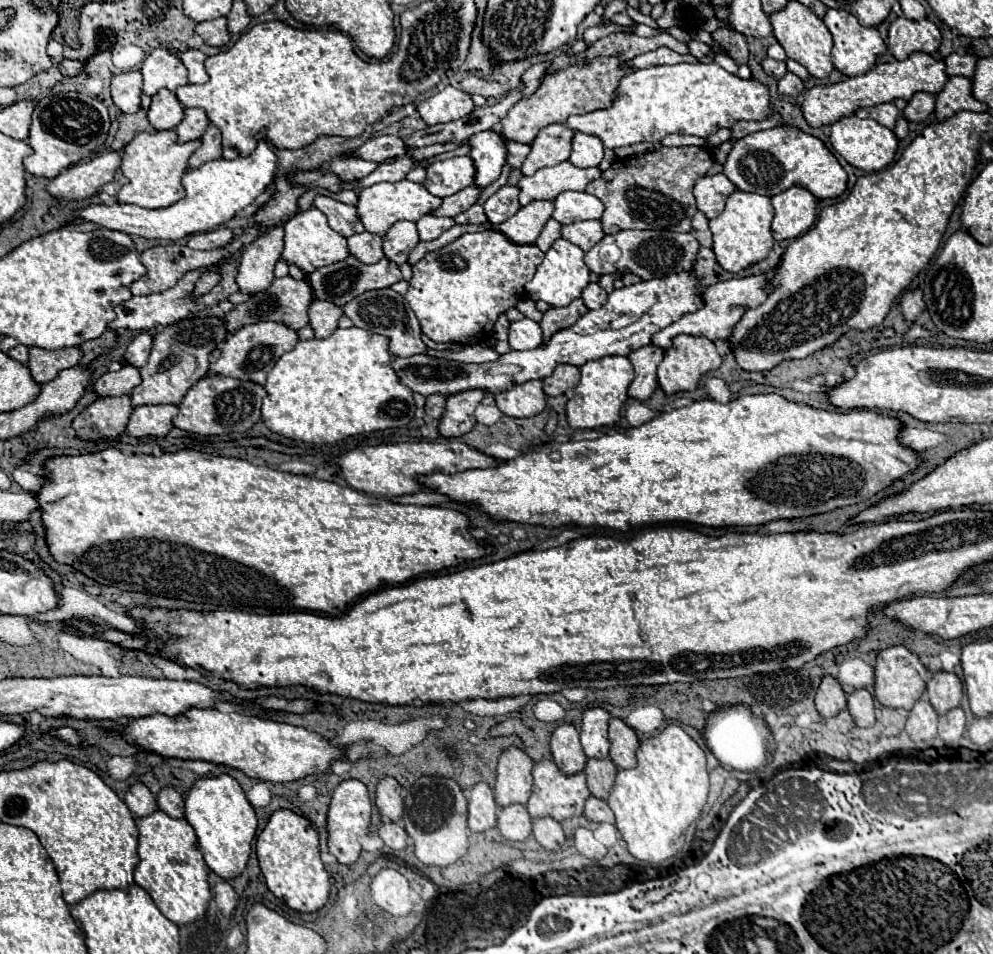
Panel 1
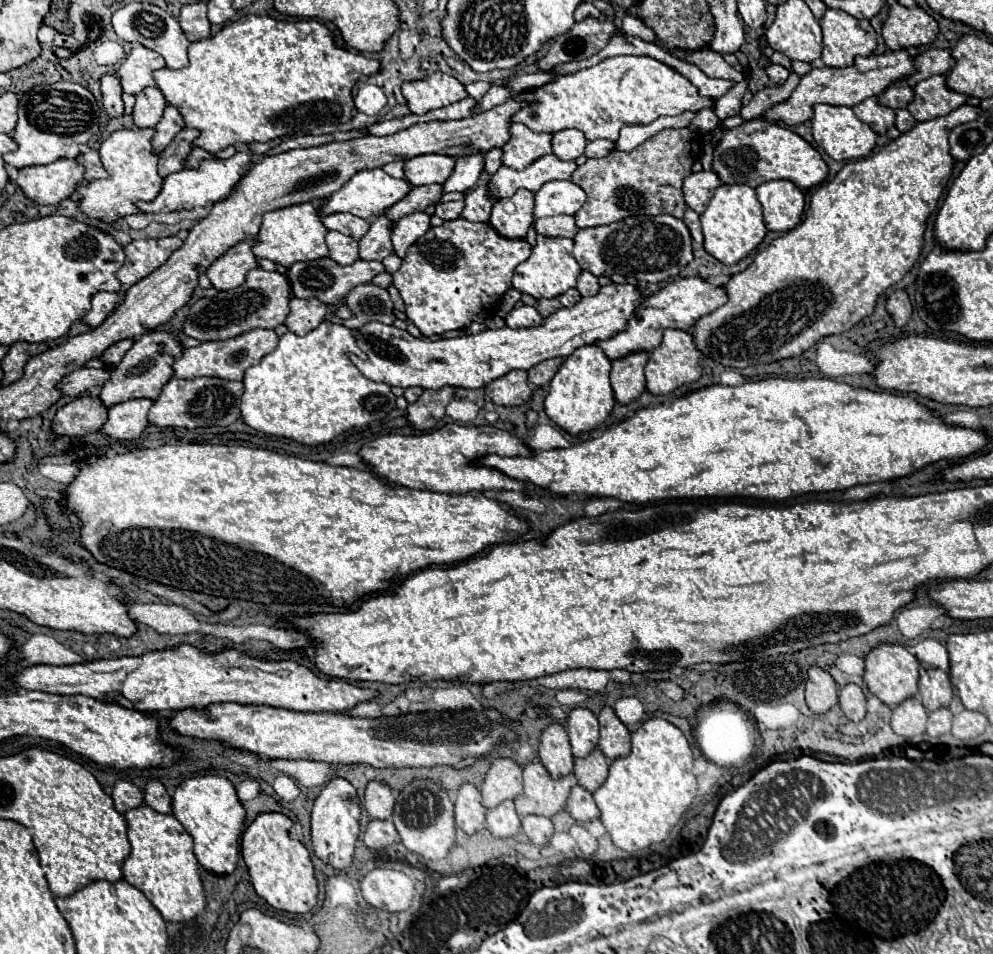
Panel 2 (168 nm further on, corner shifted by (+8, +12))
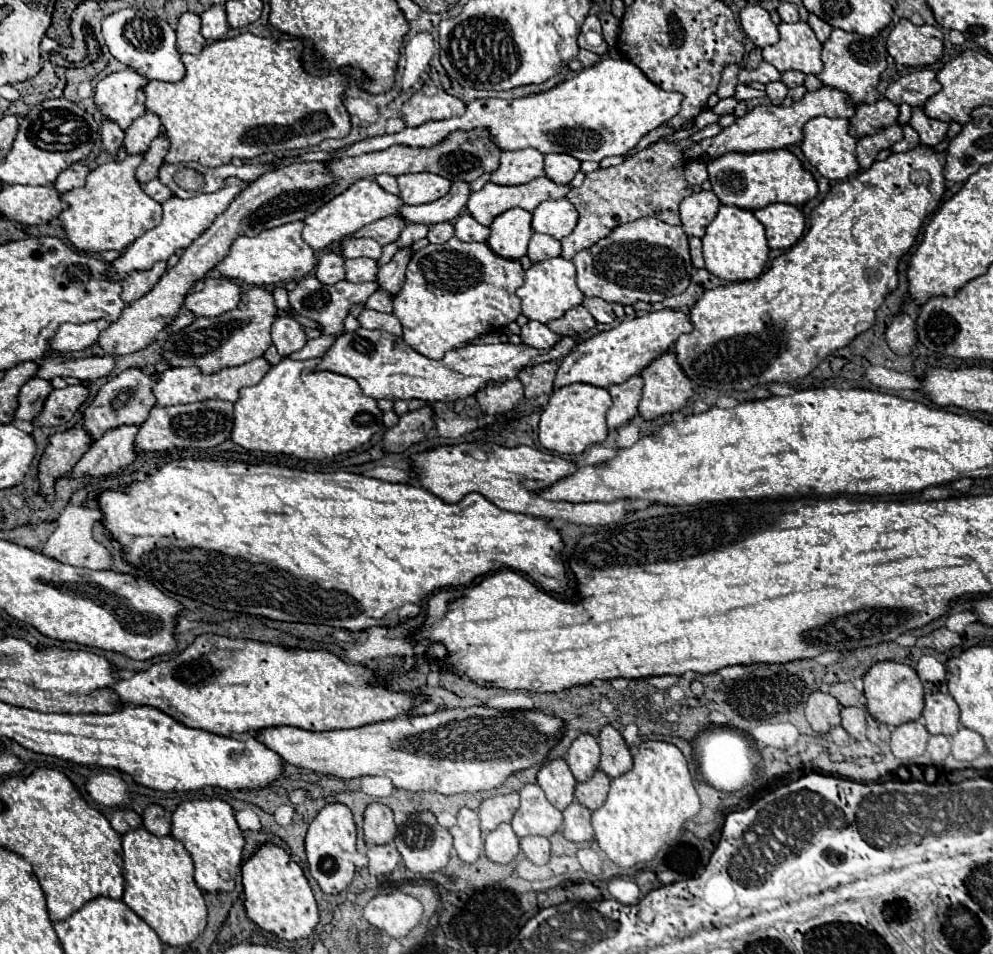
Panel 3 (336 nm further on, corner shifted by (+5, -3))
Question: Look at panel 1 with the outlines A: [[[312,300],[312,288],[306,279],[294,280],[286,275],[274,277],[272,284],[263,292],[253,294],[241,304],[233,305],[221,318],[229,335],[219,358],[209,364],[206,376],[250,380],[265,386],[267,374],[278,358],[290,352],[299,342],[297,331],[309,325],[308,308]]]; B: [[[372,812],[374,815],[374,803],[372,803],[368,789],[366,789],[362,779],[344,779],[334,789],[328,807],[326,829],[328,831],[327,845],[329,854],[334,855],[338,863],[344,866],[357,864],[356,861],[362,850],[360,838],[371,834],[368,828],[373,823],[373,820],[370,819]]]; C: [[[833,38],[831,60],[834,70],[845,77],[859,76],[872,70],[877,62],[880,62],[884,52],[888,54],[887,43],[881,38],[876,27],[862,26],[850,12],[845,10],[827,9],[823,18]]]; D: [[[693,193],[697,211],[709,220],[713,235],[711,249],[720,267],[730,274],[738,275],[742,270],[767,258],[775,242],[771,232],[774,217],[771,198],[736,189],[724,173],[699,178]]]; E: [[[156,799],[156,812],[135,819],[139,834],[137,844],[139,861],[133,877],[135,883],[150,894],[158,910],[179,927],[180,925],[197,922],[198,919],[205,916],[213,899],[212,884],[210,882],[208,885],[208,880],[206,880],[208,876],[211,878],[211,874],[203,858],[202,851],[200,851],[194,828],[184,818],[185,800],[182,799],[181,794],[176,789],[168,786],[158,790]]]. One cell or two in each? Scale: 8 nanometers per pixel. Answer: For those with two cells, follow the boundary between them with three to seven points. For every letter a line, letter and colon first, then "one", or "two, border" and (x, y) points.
A: two, border (296, 331), (278, 321), (261, 320), (244, 325), (229, 335)
B: one
C: one
D: two, border (737, 189), (725, 200), (723, 209), (709, 220)
E: two, border (157, 809), (165, 811), (171, 817), (183, 818)

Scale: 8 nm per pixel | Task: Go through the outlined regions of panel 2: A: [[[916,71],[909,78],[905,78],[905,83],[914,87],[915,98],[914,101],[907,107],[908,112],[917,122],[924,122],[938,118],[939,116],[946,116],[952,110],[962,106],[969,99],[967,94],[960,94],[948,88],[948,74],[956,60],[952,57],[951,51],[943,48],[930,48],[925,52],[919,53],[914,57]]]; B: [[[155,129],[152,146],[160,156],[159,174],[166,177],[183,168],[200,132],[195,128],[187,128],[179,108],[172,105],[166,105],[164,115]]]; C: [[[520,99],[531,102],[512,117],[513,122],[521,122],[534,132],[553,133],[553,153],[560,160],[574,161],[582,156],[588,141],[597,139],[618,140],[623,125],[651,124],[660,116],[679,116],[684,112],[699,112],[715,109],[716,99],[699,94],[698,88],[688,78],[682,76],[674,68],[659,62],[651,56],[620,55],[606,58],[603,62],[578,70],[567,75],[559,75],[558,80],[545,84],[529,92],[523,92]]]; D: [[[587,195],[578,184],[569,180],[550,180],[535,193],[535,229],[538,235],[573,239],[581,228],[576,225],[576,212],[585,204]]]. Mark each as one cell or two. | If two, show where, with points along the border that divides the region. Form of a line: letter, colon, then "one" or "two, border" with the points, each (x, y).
A: two, border (947, 74), (938, 73), (930, 75), (913, 86)
B: two, border (187, 128), (182, 129), (160, 153)
C: two, border (553, 133), (559, 129), (576, 127), (588, 140)
D: two, border (574, 215), (560, 213), (535, 218)

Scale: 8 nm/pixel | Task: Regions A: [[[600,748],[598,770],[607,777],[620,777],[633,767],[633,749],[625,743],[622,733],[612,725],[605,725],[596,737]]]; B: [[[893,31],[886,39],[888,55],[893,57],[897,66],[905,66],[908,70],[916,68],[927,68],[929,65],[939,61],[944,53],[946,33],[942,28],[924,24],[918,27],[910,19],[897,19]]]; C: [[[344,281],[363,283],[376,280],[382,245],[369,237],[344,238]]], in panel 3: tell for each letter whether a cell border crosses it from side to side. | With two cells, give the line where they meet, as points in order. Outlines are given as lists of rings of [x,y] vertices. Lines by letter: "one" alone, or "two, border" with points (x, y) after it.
A: one
B: one
C: two, border (344, 258), (363, 256), (376, 261)

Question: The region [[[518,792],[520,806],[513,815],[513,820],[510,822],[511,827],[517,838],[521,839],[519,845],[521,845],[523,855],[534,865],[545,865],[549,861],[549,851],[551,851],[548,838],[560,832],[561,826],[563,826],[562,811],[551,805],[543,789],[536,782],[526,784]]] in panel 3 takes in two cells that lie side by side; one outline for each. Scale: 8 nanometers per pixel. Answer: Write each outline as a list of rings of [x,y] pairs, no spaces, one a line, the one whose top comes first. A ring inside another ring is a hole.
[[[538,783],[526,784],[518,792],[520,806],[510,822],[517,838],[533,835],[549,838],[560,832],[562,811],[551,805]]]
[[[539,835],[520,838],[519,845],[523,855],[534,865],[545,865],[549,861],[549,839]]]

